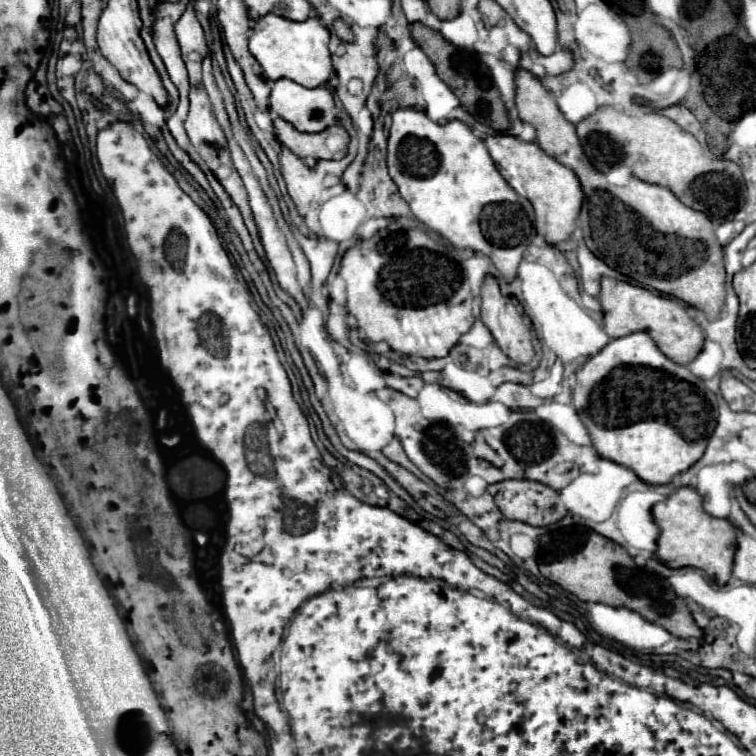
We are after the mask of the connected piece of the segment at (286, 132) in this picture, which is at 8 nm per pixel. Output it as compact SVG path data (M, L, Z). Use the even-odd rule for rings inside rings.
M275 118L273 126L275 126L275 134L277 134L279 142L285 148L289 148L293 154L297 154L299 158L339 160L347 154L349 134L339 124L329 126L327 130L317 132L317 134L299 132L283 118Z

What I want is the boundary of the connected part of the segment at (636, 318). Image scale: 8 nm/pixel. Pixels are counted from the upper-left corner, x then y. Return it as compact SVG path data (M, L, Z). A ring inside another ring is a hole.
M603 278L599 302L603 308L603 328L611 338L621 338L631 332L643 330L655 340L659 350L677 364L689 364L703 348L701 326L689 318L685 304L675 298L657 294L641 286L633 286L625 280Z

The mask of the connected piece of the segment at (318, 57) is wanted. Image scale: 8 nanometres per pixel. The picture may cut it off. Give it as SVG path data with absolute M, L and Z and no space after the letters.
M267 14L253 22L253 36L249 38L249 52L261 64L263 76L269 80L289 78L305 88L317 88L327 84L333 74L329 54L329 30L319 18L307 18L293 22L275 14Z

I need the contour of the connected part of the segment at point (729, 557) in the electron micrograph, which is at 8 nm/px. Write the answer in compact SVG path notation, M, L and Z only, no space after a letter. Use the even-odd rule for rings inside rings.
M679 488L667 500L653 506L653 520L659 526L655 556L669 568L693 566L705 570L715 584L725 586L731 578L737 530L723 518L709 516L701 506L701 496L693 488Z

